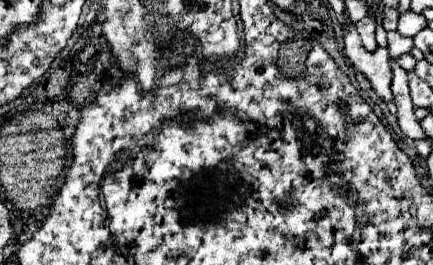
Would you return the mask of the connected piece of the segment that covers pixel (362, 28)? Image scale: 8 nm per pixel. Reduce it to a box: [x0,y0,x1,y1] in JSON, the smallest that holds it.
[356,17,378,51]

